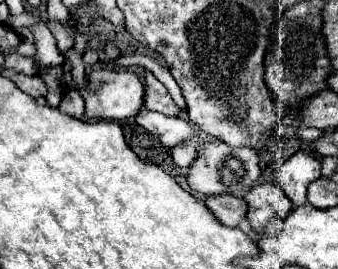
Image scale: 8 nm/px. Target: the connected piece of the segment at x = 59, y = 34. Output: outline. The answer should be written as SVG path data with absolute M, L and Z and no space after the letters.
M48 21L46 25L48 25L48 29L52 31L52 35L54 35L54 39L56 39L56 45L58 45L60 53L66 53L68 49L73 47L74 41L72 37L70 37L70 33L68 33L60 23L52 23L52 21Z

